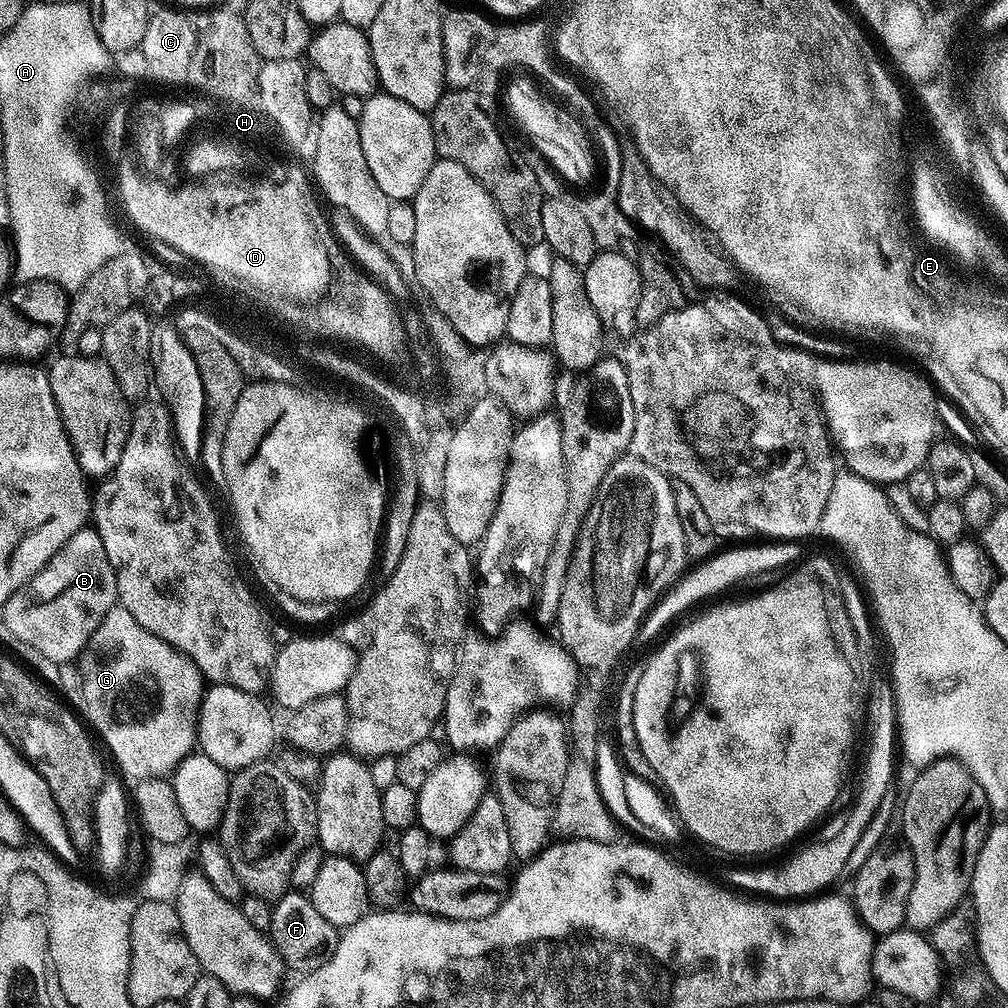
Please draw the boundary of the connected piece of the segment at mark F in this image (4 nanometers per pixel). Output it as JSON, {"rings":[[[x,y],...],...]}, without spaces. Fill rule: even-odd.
{"rings":[[[289,890],[272,904],[272,921],[267,930],[272,946],[280,955],[289,973],[303,974],[318,970],[334,954],[340,941],[340,932],[333,924],[326,922],[318,910],[314,910],[311,899],[303,891]]]}

